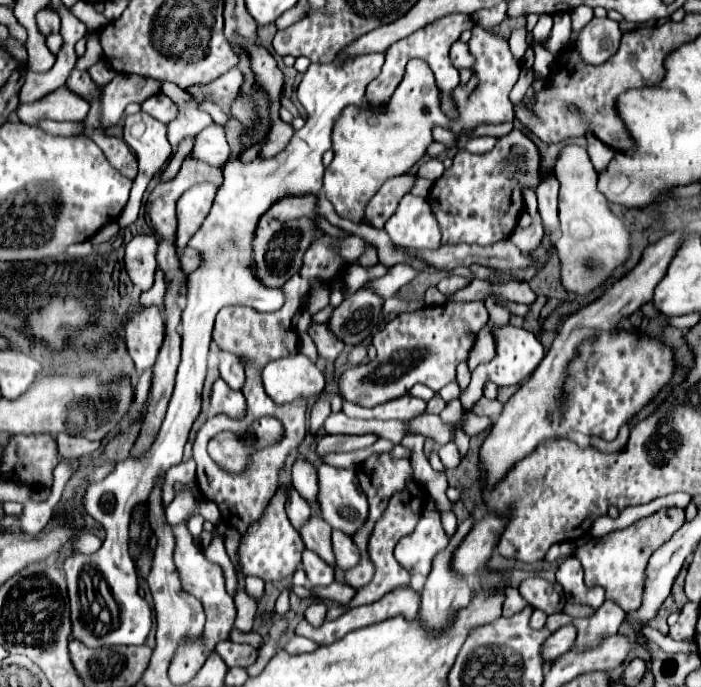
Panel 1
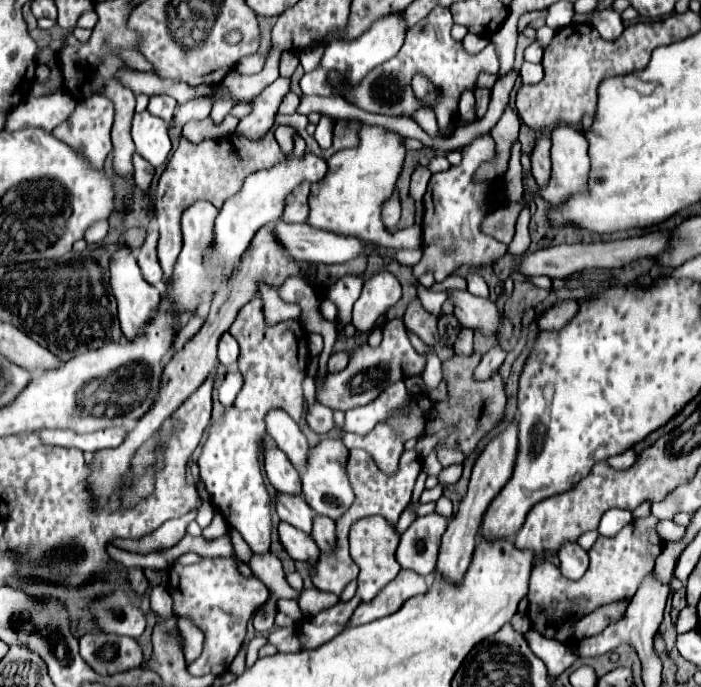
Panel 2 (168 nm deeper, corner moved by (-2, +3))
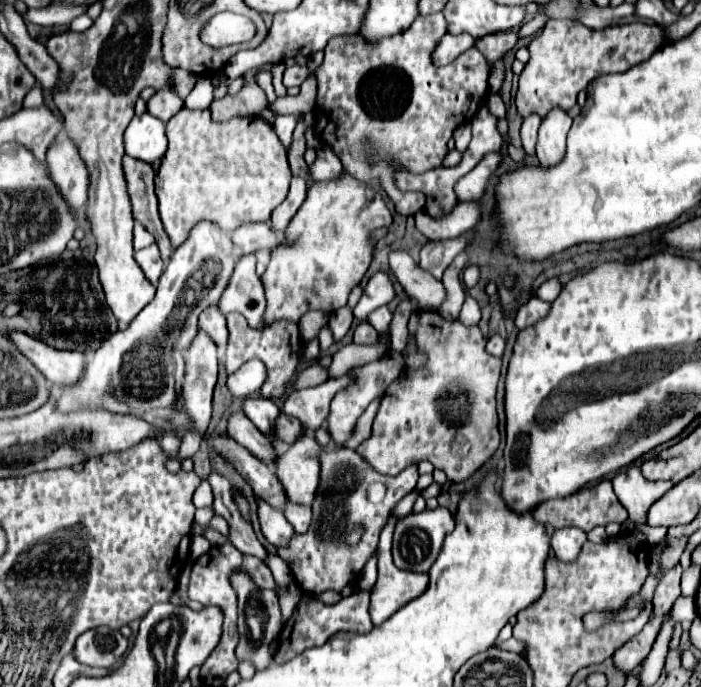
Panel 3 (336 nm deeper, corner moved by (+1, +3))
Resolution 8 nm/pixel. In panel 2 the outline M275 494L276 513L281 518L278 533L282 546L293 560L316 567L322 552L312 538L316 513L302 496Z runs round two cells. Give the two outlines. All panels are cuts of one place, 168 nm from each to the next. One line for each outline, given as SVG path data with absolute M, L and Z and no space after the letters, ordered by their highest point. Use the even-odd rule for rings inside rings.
M275 493L276 513L282 522L305 532L312 537L313 523L316 513L305 502L302 496L293 496L285 493Z
M281 521L278 527L280 542L288 555L293 560L309 564L311 568L316 567L322 550L316 546L313 538L286 522Z

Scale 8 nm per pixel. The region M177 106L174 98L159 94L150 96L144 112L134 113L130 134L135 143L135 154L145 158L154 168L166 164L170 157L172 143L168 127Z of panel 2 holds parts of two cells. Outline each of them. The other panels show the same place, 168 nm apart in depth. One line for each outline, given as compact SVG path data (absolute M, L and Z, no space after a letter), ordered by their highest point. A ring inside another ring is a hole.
M159 94L150 96L146 110L164 120L165 123L170 124L177 106L178 102L174 98L165 94Z
M148 110L134 113L130 134L135 143L135 154L145 158L154 168L166 164L170 157L169 125Z

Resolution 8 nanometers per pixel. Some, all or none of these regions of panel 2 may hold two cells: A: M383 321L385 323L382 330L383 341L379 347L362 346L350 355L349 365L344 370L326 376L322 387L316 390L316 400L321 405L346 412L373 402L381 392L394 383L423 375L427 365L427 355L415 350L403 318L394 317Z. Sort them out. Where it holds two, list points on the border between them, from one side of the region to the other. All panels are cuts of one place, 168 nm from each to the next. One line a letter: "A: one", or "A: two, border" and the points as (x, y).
A: one

